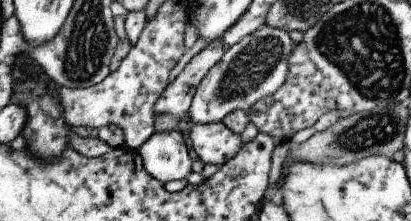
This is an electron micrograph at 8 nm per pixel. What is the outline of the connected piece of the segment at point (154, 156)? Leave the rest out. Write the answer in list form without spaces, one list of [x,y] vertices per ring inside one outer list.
[[[178,129],[154,131],[138,152],[144,168],[161,183],[184,180],[192,171],[192,159]]]

